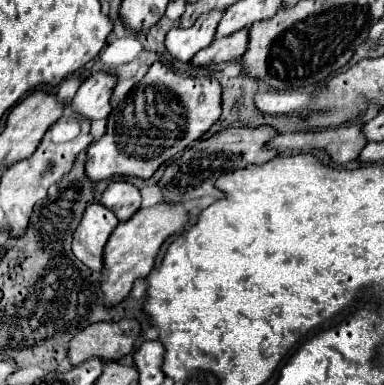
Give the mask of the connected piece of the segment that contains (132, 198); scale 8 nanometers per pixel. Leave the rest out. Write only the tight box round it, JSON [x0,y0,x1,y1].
[100,181,140,221]

